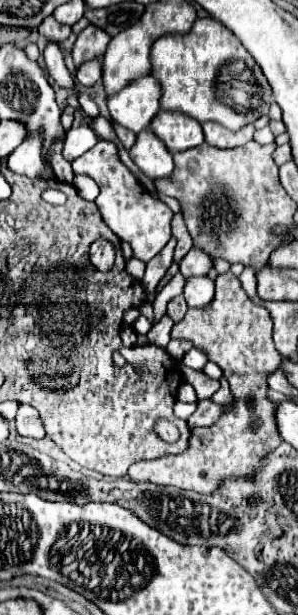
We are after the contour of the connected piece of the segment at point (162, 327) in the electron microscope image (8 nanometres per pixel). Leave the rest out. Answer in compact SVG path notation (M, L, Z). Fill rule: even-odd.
M163 315L161 321L157 321L157 323L151 327L151 331L147 333L149 343L165 349L165 345L169 343L169 331L171 331L171 327L173 327L173 319L171 319L169 315Z

